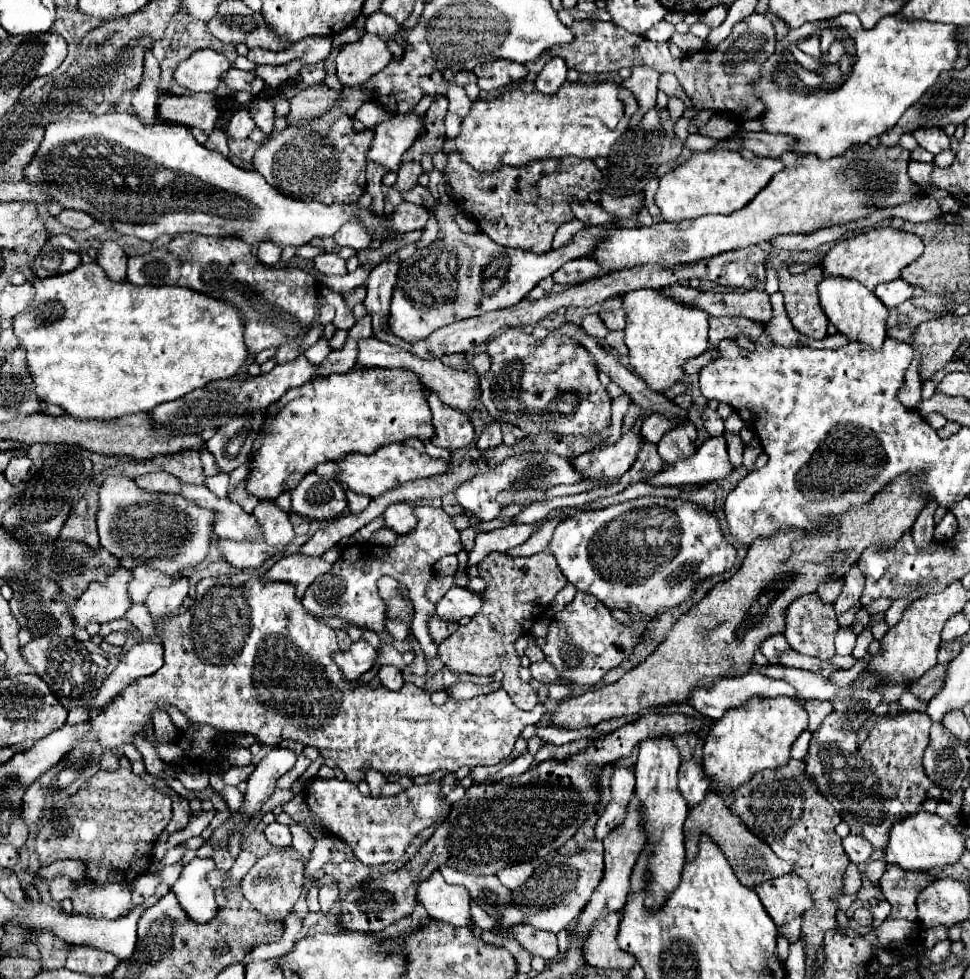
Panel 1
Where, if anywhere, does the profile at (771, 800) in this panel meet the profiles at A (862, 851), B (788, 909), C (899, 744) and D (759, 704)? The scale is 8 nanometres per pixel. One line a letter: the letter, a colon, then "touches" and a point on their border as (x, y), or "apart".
A: touches (844, 851)
B: touches (810, 894)
C: touches (820, 791)
D: touches (756, 773)

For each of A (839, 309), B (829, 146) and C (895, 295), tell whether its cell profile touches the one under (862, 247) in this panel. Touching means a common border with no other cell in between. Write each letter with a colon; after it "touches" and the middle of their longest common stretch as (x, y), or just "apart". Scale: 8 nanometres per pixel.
A: touches (850, 278)
B: apart
C: touches (886, 281)

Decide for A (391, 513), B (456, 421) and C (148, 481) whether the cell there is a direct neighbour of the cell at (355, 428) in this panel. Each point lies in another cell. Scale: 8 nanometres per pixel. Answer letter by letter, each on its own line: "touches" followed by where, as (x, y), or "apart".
A: apart
B: touches (431, 417)
C: apart

